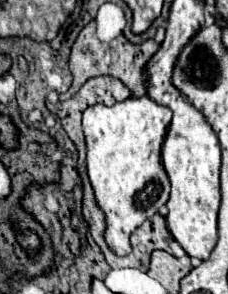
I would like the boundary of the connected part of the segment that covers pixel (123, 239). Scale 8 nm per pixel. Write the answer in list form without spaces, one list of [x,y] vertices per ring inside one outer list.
[[[148,95],[128,97],[112,107],[92,105],[84,111],[82,127],[88,147],[88,177],[96,201],[106,213],[106,243],[116,255],[130,253],[130,233],[168,201],[170,181],[162,167],[160,149],[168,133],[172,113]]]

